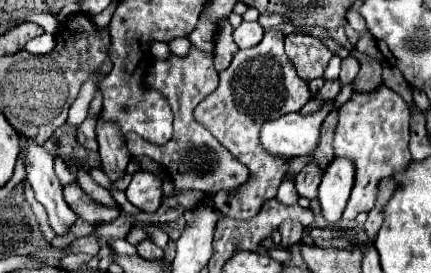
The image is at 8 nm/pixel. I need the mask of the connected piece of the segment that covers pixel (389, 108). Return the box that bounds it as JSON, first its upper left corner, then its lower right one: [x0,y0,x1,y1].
[334,86,412,226]

